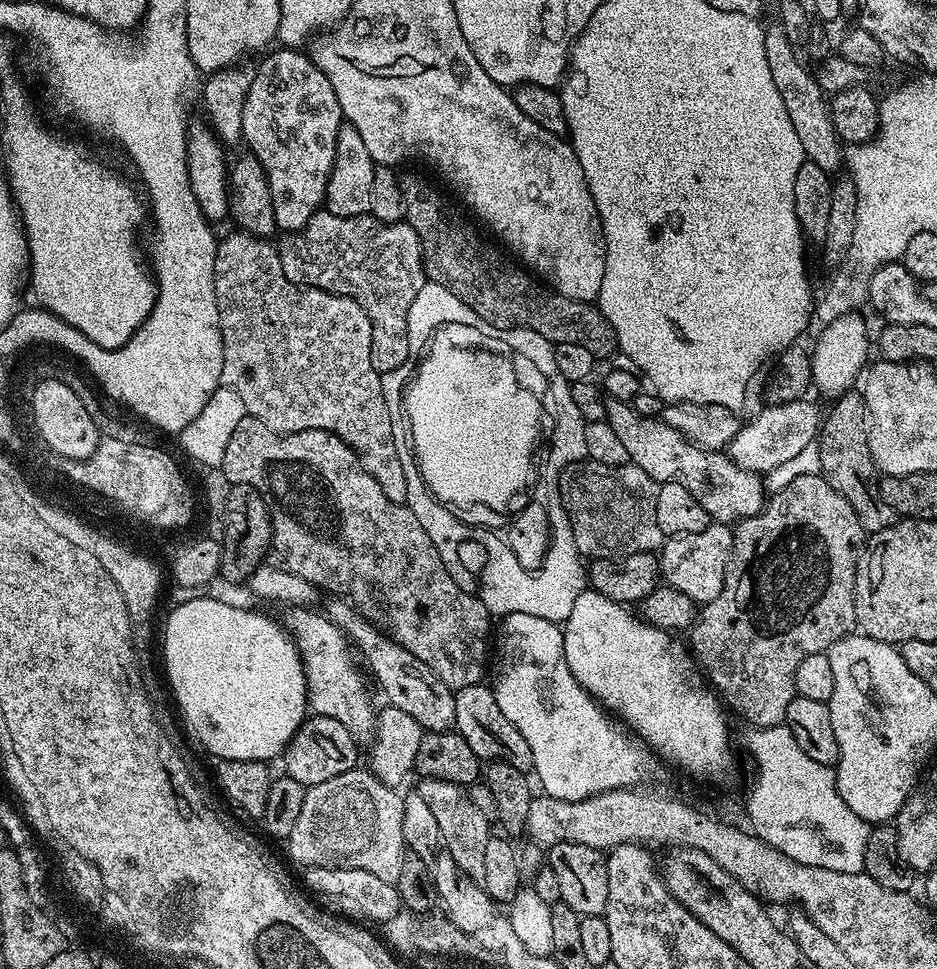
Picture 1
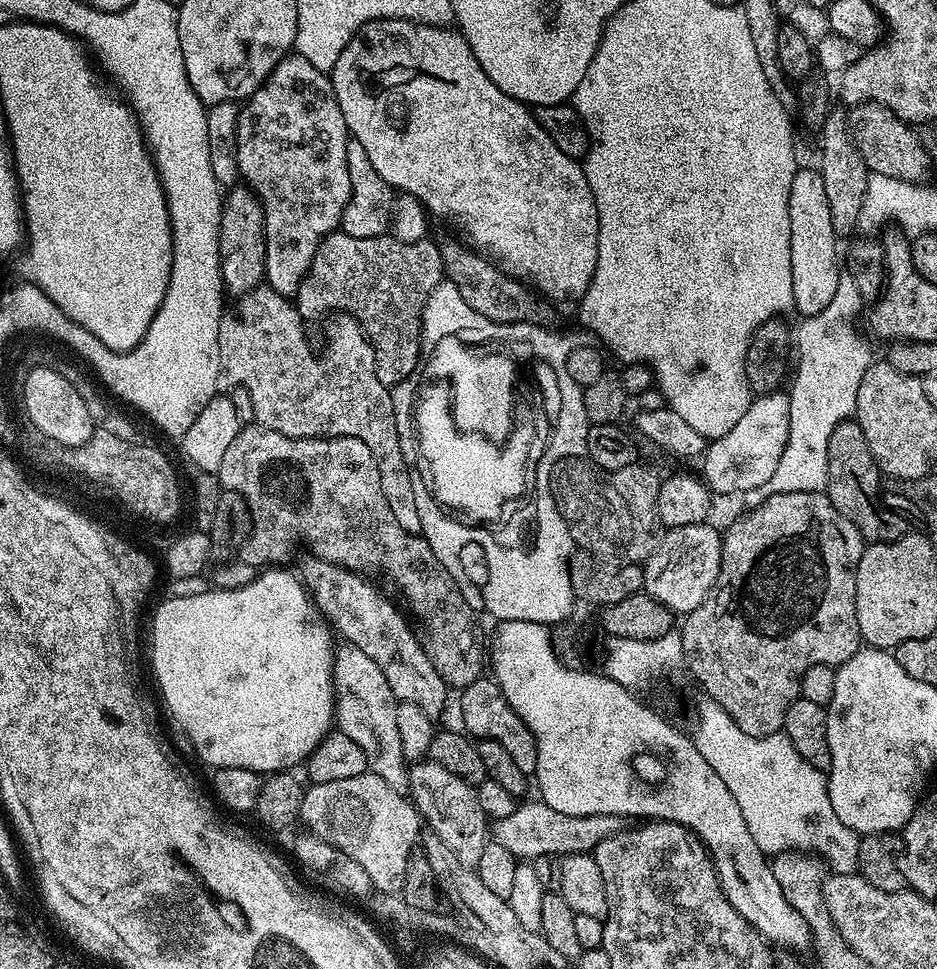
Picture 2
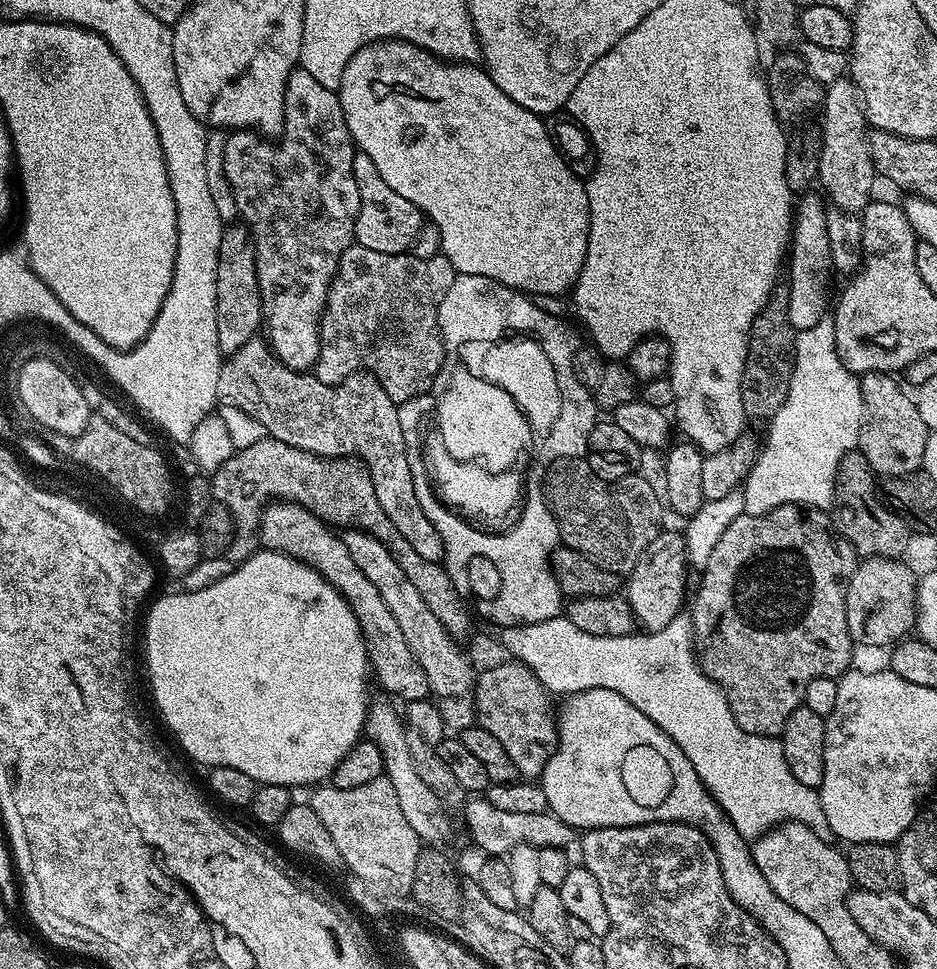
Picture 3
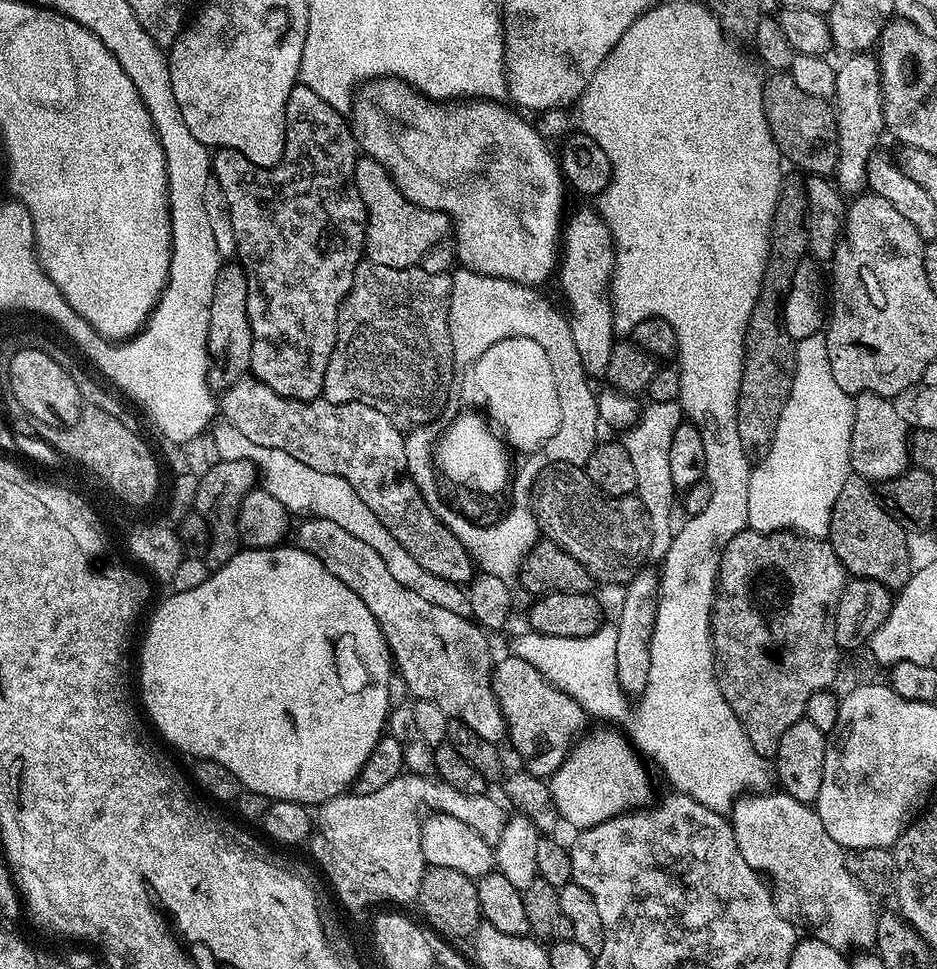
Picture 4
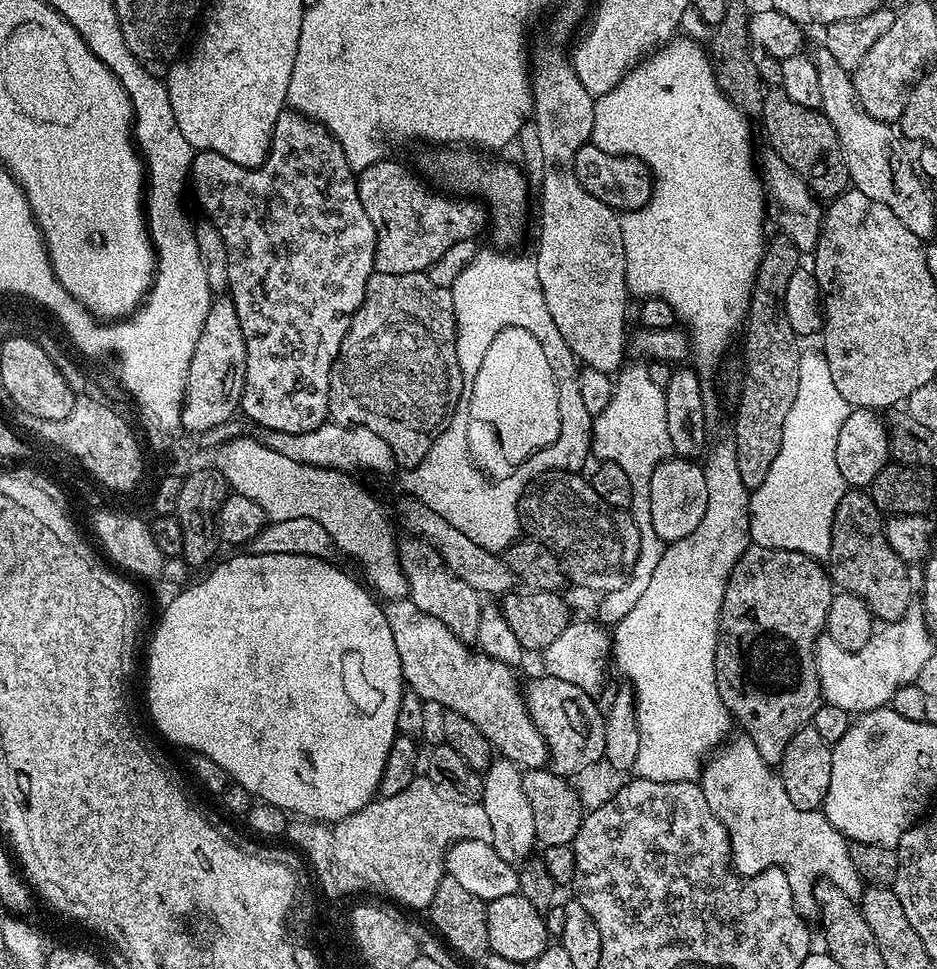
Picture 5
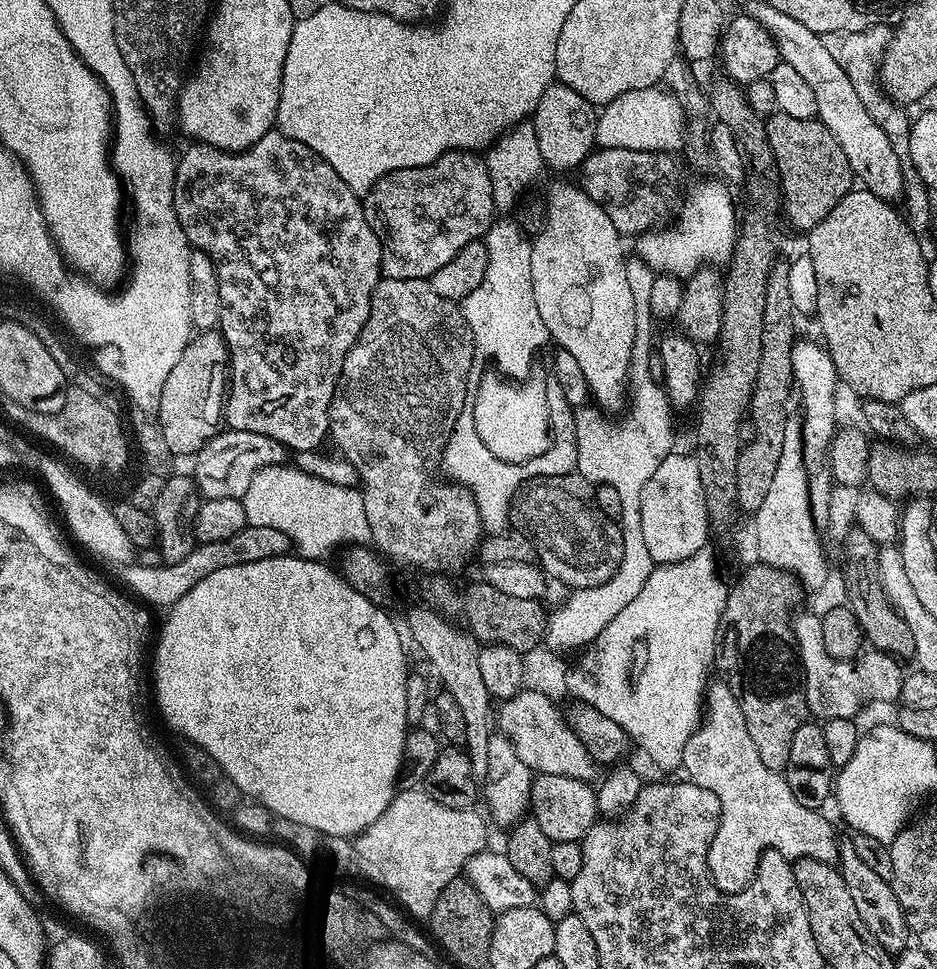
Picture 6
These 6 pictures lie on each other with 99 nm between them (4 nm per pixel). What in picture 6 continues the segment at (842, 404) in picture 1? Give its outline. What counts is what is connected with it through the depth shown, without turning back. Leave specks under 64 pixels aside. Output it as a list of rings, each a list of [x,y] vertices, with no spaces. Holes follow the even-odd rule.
[[[853,530],[844,540],[844,584],[848,587],[848,600],[852,613],[858,618],[865,641],[875,651],[886,652],[897,658],[914,657],[914,638],[906,622],[889,604],[878,578],[876,554],[878,545],[869,534]]]

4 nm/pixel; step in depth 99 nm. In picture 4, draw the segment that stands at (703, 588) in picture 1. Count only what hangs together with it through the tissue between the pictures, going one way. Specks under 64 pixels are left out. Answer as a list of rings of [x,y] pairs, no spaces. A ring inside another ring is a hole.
[[[645,566],[634,576],[631,582],[625,587],[624,598],[622,600],[622,606],[620,608],[620,614],[618,620],[615,621],[615,628],[618,632],[618,643],[616,658],[618,662],[618,680],[629,695],[638,696],[641,695],[649,680],[649,668],[652,661],[652,638],[653,630],[656,625],[657,618],[657,602],[656,599],[659,596],[659,571],[652,569],[651,566]]]

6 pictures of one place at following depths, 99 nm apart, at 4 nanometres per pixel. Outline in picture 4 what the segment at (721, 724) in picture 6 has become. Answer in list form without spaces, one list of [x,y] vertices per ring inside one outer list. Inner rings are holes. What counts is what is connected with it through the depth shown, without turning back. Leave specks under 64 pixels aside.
[[[782,790],[775,791],[776,792],[770,793],[769,796],[760,796],[764,794],[749,795],[748,797],[738,800],[736,804],[733,805],[730,823],[734,830],[734,834],[736,835],[738,850],[742,850],[742,858],[746,858],[746,862],[754,871],[767,877],[771,887],[774,889],[775,899],[782,905],[785,913],[793,914],[792,912],[797,912],[798,915],[804,916],[805,922],[812,927],[811,935],[815,937],[815,939],[837,946],[845,946],[844,944],[849,944],[850,947],[856,948],[852,950],[871,949],[876,943],[876,925],[878,923],[878,913],[876,914],[875,910],[872,909],[872,903],[874,903],[873,895],[864,889],[862,885],[853,878],[850,870],[847,869],[845,849],[841,848],[838,842],[834,842],[834,838],[830,838],[830,834],[826,834],[826,826],[822,826],[822,818],[818,818],[815,807],[798,802],[794,798],[790,798]]]

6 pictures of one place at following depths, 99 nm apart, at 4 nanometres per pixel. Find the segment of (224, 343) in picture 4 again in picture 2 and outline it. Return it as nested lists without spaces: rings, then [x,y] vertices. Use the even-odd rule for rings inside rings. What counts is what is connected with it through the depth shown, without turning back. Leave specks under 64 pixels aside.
[[[232,186],[223,193],[220,206],[220,273],[229,297],[245,296],[265,283],[264,215],[260,199],[247,186]]]

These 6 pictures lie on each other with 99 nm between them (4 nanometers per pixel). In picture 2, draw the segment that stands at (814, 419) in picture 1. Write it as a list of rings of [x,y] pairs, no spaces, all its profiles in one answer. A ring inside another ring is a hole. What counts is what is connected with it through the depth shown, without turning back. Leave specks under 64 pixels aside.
[[[785,391],[761,393],[749,404],[730,433],[707,445],[702,458],[702,478],[715,495],[743,494],[770,480],[789,438],[789,412],[790,402]]]

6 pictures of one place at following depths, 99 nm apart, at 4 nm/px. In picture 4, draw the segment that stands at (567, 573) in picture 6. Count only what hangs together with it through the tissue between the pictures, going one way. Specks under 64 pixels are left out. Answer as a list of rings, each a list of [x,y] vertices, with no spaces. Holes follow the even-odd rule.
[[[575,464],[549,466],[534,482],[534,511],[536,523],[547,539],[554,541],[566,554],[578,558],[586,570],[590,570],[593,581],[604,584],[627,586],[636,574],[645,567],[644,555],[653,547],[652,530],[645,515],[643,502],[636,494],[627,496],[605,496],[588,477],[583,467]]]

